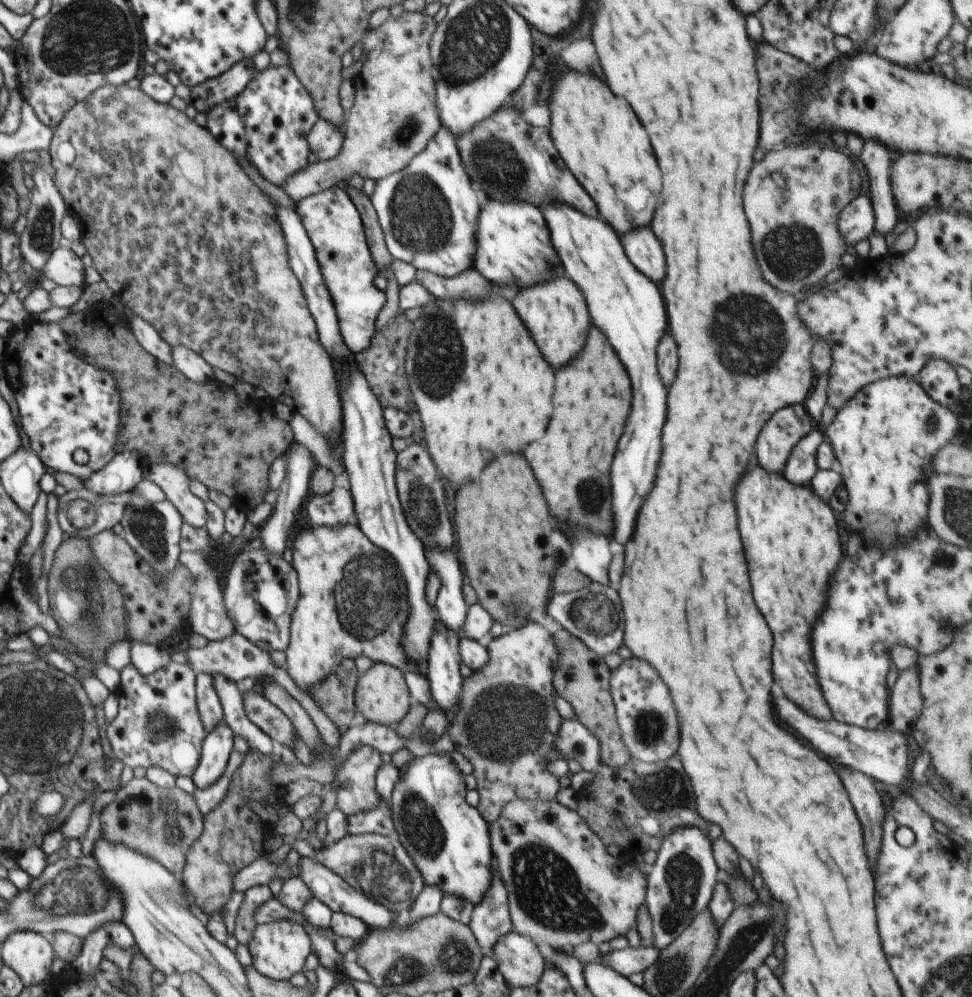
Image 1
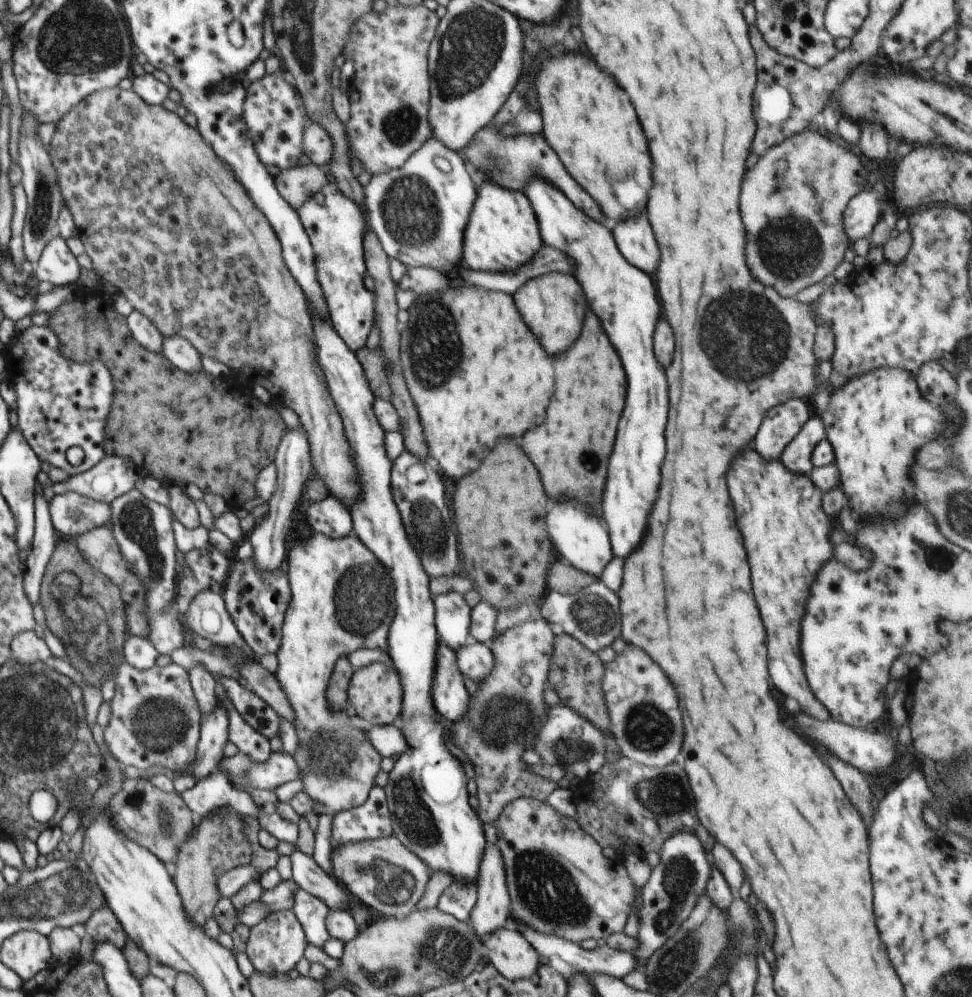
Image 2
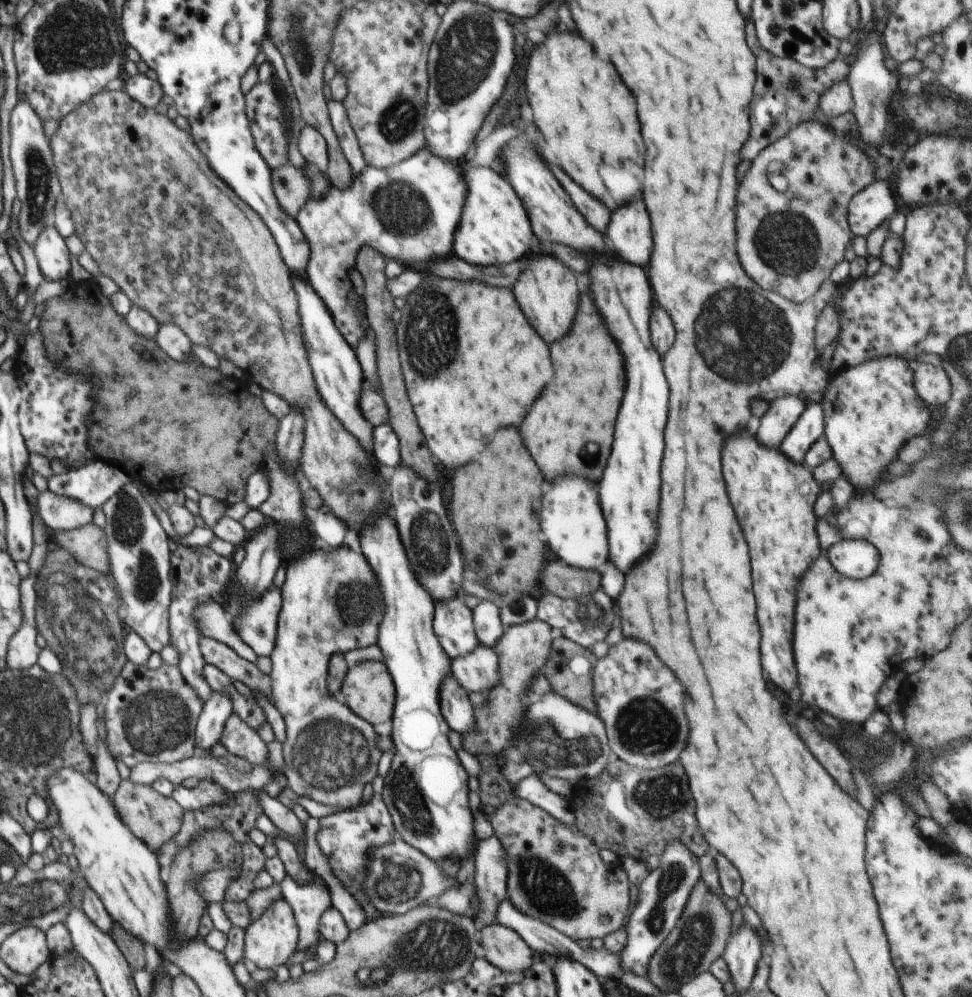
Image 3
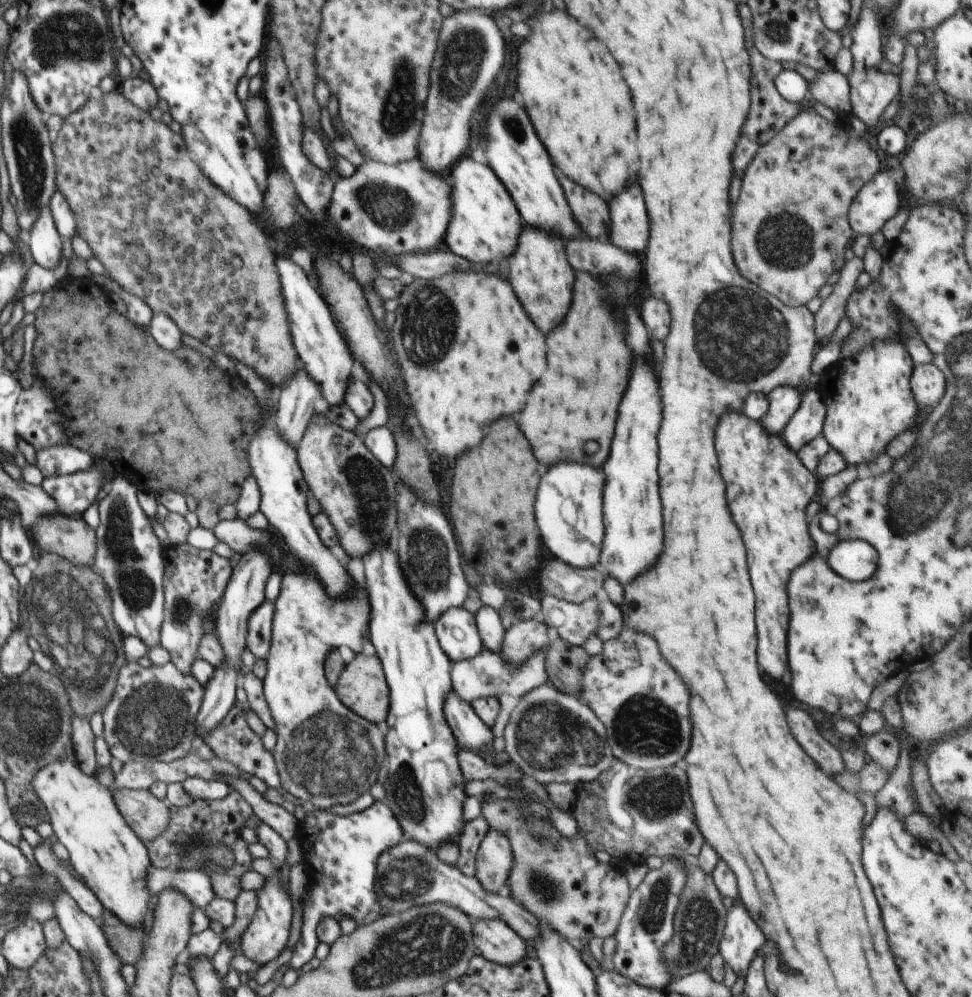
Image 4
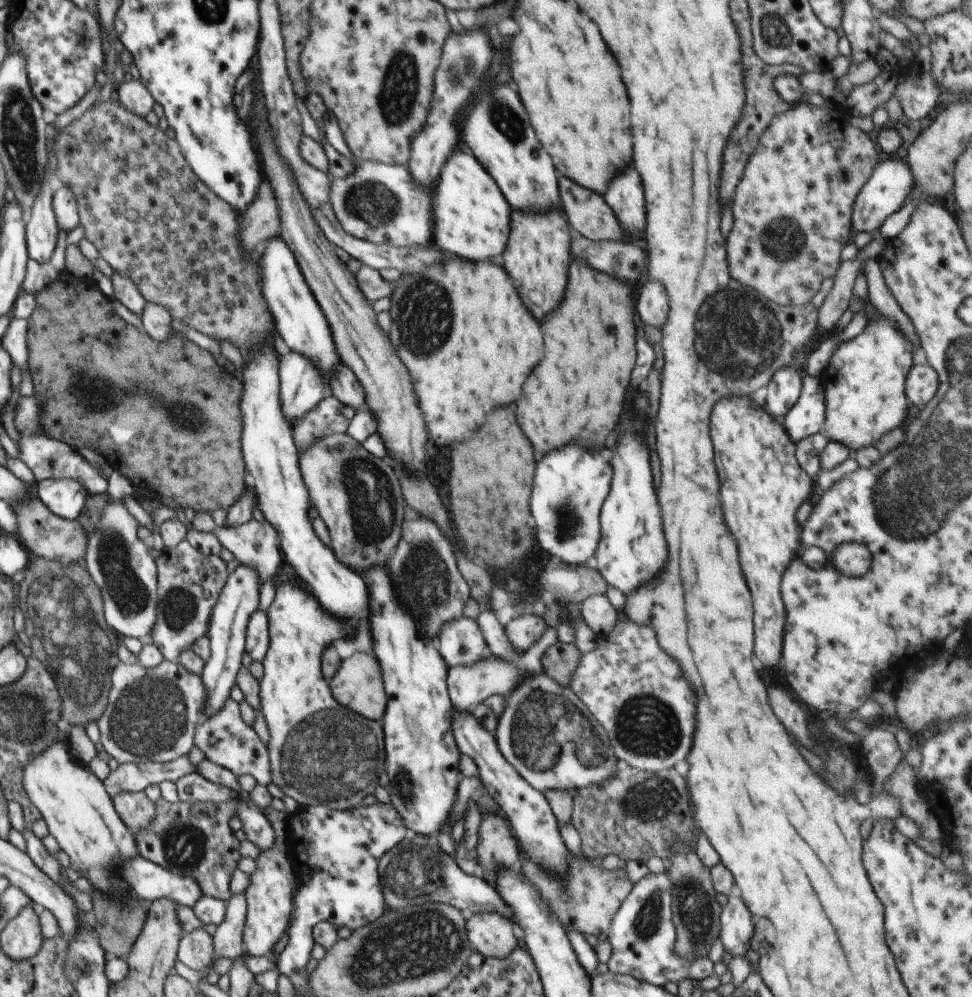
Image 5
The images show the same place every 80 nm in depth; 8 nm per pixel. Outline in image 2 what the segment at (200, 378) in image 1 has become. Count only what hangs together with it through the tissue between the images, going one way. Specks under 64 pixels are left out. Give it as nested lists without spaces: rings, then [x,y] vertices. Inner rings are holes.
[[[164,337],[163,355],[188,375],[198,375],[203,370],[202,355],[185,338]]]

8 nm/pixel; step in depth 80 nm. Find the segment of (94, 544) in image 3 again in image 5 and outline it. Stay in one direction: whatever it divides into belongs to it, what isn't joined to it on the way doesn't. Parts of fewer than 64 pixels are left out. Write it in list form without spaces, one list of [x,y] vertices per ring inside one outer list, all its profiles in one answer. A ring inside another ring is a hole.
[[[27,485],[31,486],[31,498],[25,503],[12,506],[12,509],[17,514],[18,531],[16,532],[16,536],[18,536],[18,540],[27,548],[28,552],[34,552],[39,557],[42,556],[48,560],[58,560],[65,567],[76,563],[78,558],[85,556],[89,547],[89,535],[85,531],[85,528],[78,519],[65,519],[54,514],[42,501],[38,500],[36,488],[34,488],[35,485]]]

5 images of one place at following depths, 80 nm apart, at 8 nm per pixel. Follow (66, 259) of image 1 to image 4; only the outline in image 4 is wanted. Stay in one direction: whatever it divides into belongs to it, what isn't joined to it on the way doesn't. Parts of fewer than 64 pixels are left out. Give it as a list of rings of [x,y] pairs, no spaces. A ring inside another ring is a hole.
[[[42,208],[26,237],[34,261],[44,268],[56,268],[62,258],[62,238],[56,230],[50,208]]]

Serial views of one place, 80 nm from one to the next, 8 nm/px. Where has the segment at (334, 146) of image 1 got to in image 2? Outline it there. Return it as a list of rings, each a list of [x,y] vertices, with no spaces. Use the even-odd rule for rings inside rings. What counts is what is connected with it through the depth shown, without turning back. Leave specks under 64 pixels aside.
[[[312,122],[305,128],[302,136],[302,152],[315,165],[322,168],[325,176],[328,174],[326,167],[332,158],[332,140],[320,124]]]

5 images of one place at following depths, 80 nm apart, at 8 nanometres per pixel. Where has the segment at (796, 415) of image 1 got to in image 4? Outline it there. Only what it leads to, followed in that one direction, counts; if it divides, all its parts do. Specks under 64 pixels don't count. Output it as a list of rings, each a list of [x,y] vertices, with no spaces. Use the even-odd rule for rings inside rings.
[[[776,386],[774,390],[767,393],[768,412],[761,418],[762,426],[768,434],[779,436],[800,406],[801,392],[792,386]]]

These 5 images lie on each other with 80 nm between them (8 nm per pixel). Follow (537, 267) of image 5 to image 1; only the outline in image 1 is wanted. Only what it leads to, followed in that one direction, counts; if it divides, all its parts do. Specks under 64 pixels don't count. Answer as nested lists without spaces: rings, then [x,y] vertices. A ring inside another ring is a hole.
[[[556,278],[550,282],[541,282],[533,287],[520,290],[514,298],[514,308],[520,314],[524,326],[532,334],[536,346],[544,354],[546,362],[552,368],[560,368],[568,364],[582,348],[590,330],[590,314],[586,308],[586,300],[574,282],[566,278]]]

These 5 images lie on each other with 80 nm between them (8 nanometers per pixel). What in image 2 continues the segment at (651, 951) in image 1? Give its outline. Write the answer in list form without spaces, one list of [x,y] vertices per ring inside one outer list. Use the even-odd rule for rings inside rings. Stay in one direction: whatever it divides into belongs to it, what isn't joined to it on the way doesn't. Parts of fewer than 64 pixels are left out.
[[[517,924],[519,926],[518,930],[528,939],[528,942],[532,943],[532,946],[540,956],[548,958],[554,955],[562,958],[564,962],[568,962],[570,966],[573,966],[575,971],[581,971],[582,973],[606,973],[622,979],[628,972],[639,970],[637,968],[639,960],[632,951],[616,950],[608,945],[596,947],[594,950],[588,951],[580,947],[580,945],[560,938],[558,935],[545,935],[526,925]]]

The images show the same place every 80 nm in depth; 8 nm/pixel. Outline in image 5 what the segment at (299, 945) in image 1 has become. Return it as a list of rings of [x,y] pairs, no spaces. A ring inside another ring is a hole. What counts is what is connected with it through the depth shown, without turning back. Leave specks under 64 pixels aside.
[[[276,841],[273,847],[261,850],[261,855],[256,859],[258,869],[251,874],[251,884],[244,892],[248,910],[243,930],[243,946],[247,955],[270,956],[276,942],[287,932],[293,909],[292,886],[295,876],[285,853],[285,844]]]

